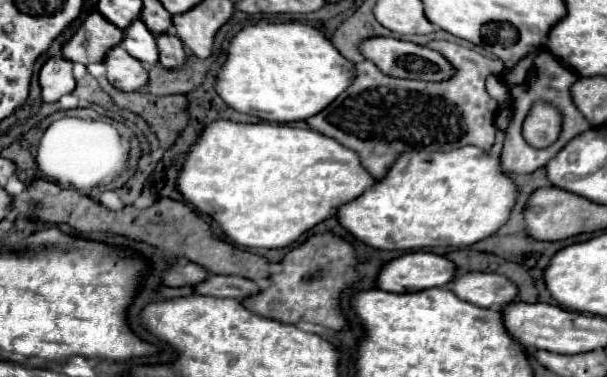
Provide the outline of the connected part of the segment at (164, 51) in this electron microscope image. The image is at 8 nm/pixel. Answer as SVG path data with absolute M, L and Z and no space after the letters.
M161 33L161 35L155 35L155 39L157 39L157 49L159 49L159 63L163 67L171 69L171 67L183 65L187 53L177 35Z

